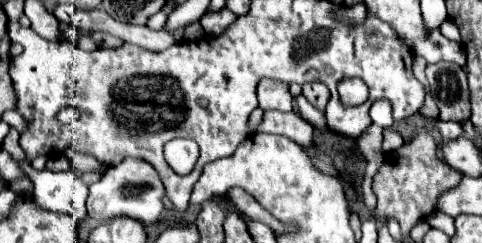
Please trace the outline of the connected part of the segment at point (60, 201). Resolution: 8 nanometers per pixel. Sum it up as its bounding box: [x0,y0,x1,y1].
[18,161,88,220]

